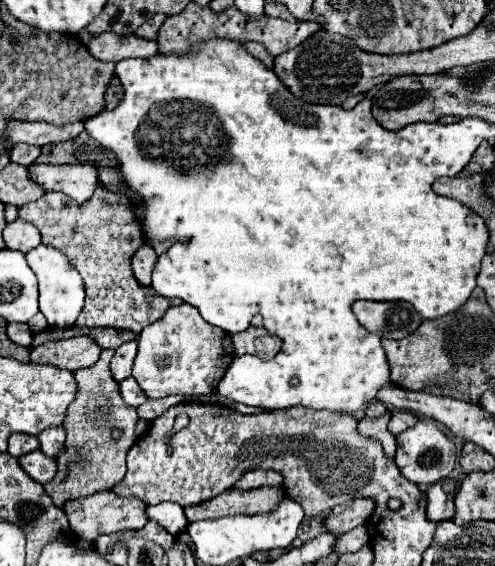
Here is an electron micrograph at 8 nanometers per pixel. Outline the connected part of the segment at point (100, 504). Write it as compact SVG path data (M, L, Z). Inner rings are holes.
M104 490L104 492L96 492L92 496L86 496L86 498L70 500L66 504L64 512L66 512L68 522L72 526L72 532L80 538L86 538L86 540L94 542L100 534L144 528L144 524L148 522L146 506L148 504L144 504L144 500L140 500L140 498L124 498L124 496L114 494L112 490Z

